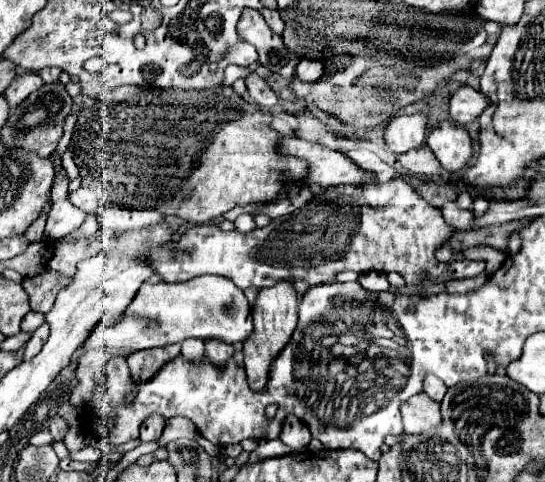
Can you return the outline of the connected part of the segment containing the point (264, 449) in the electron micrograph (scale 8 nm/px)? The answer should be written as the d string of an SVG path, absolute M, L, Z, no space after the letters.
M274 439L274 441L260 441L258 447L250 453L248 461L244 465L252 465L252 463L258 463L262 459L268 459L268 457L282 457L282 455L288 455L293 453L292 449L284 443L280 443L280 439Z

